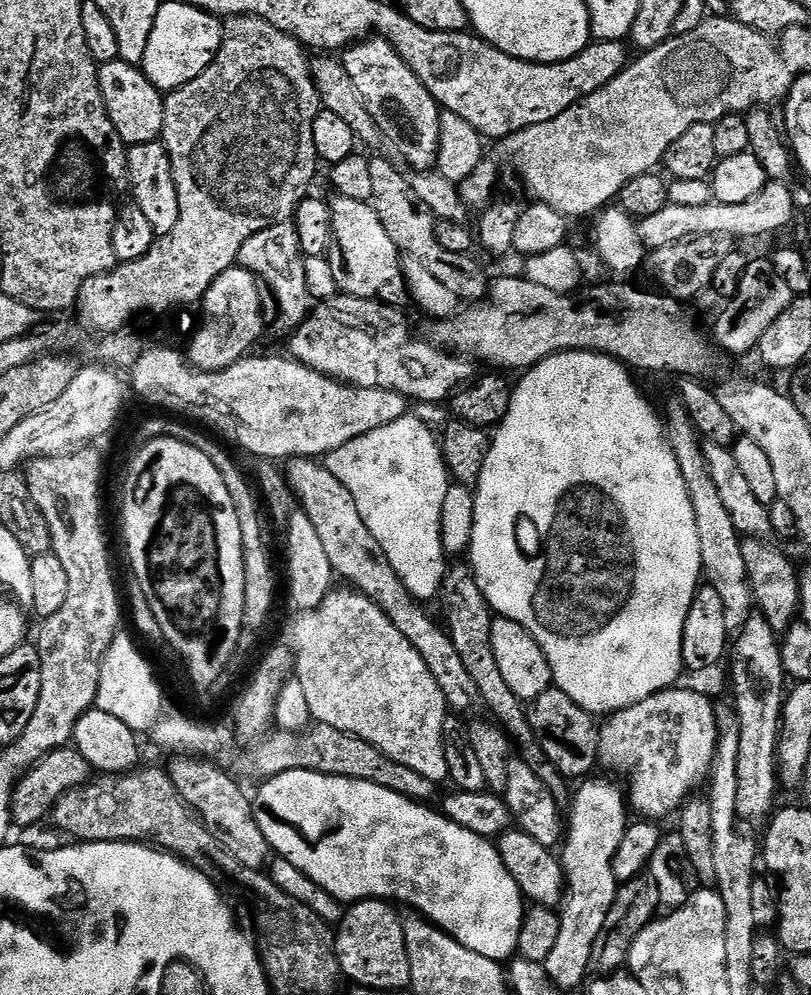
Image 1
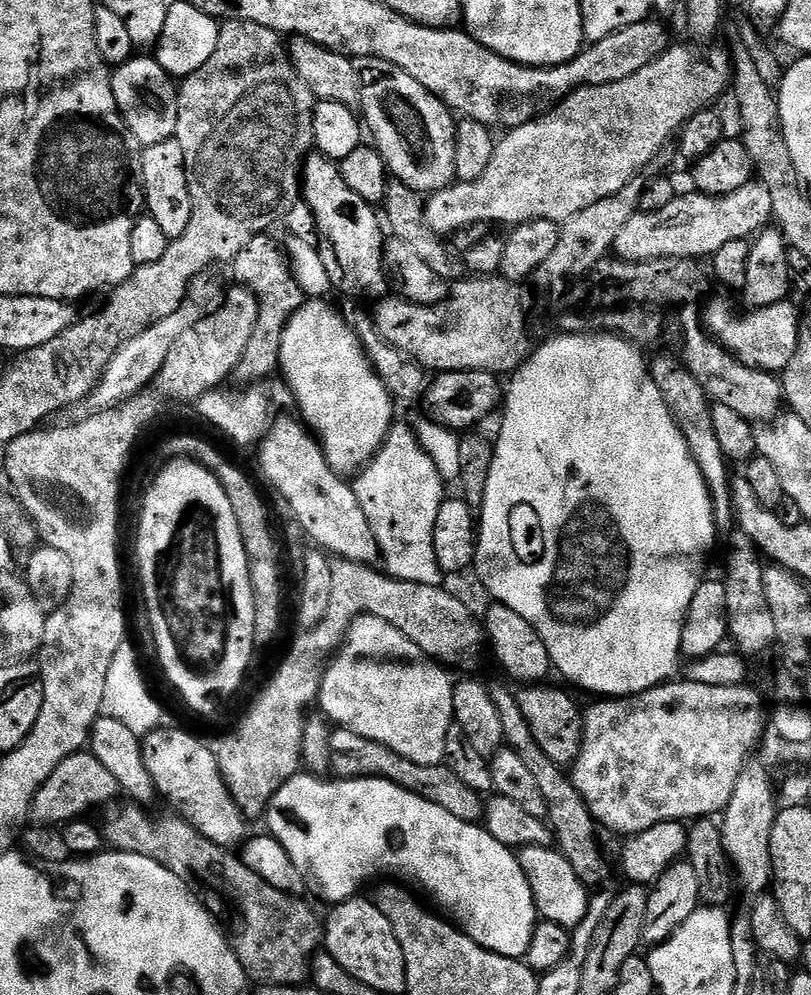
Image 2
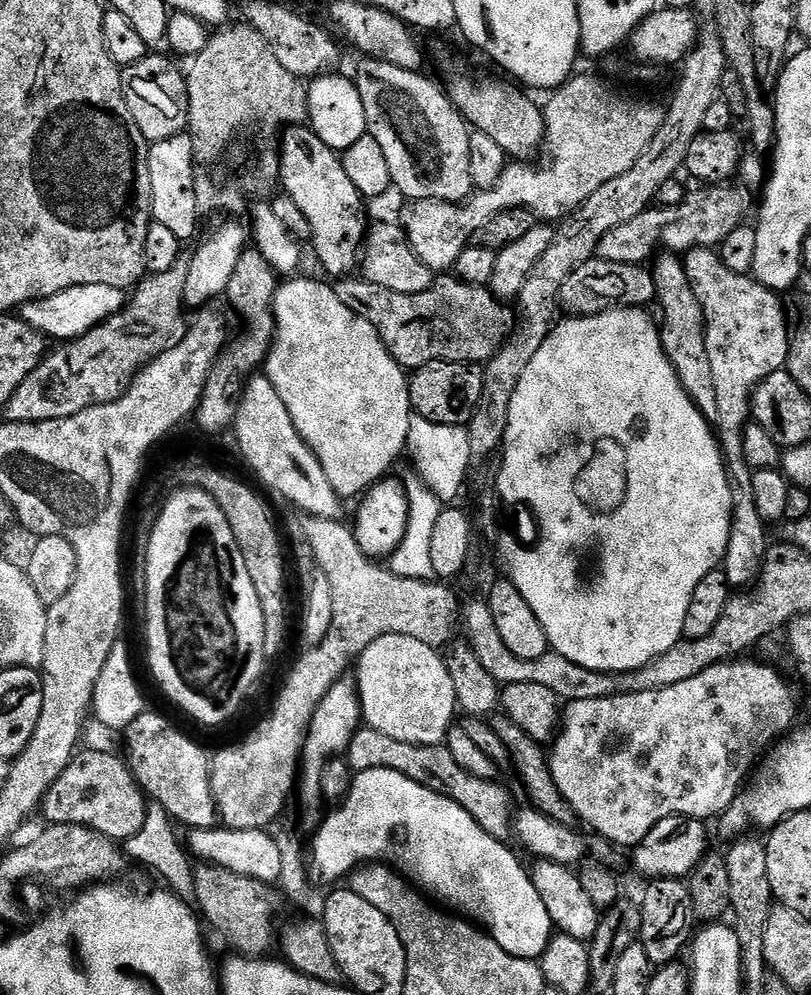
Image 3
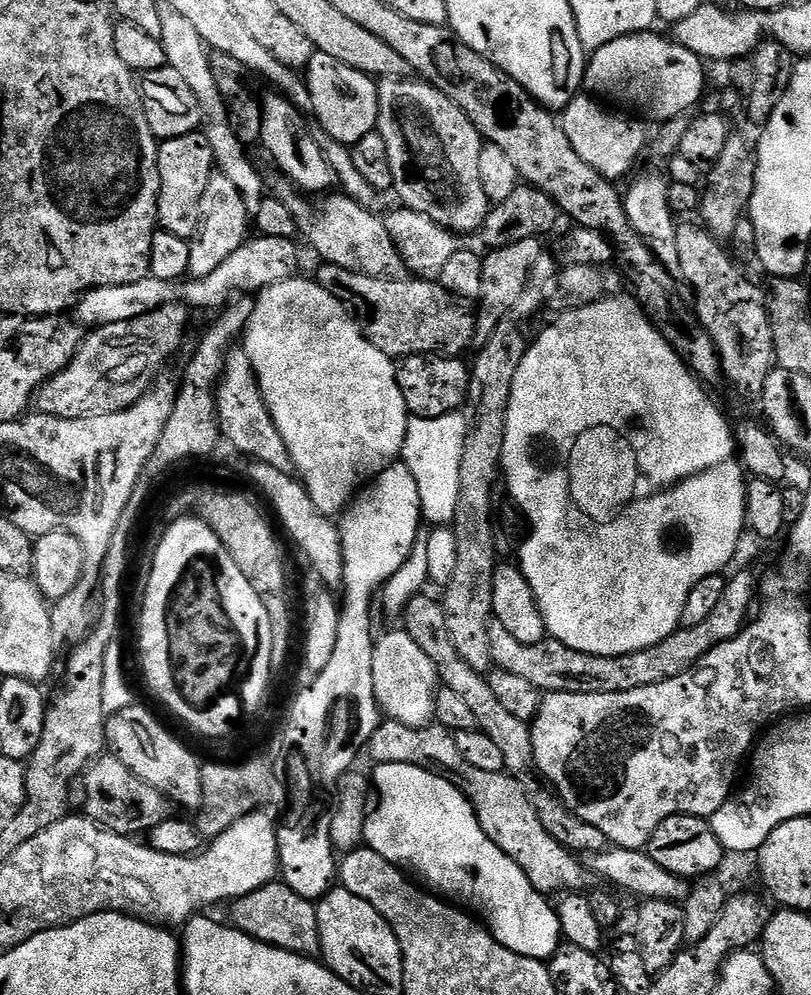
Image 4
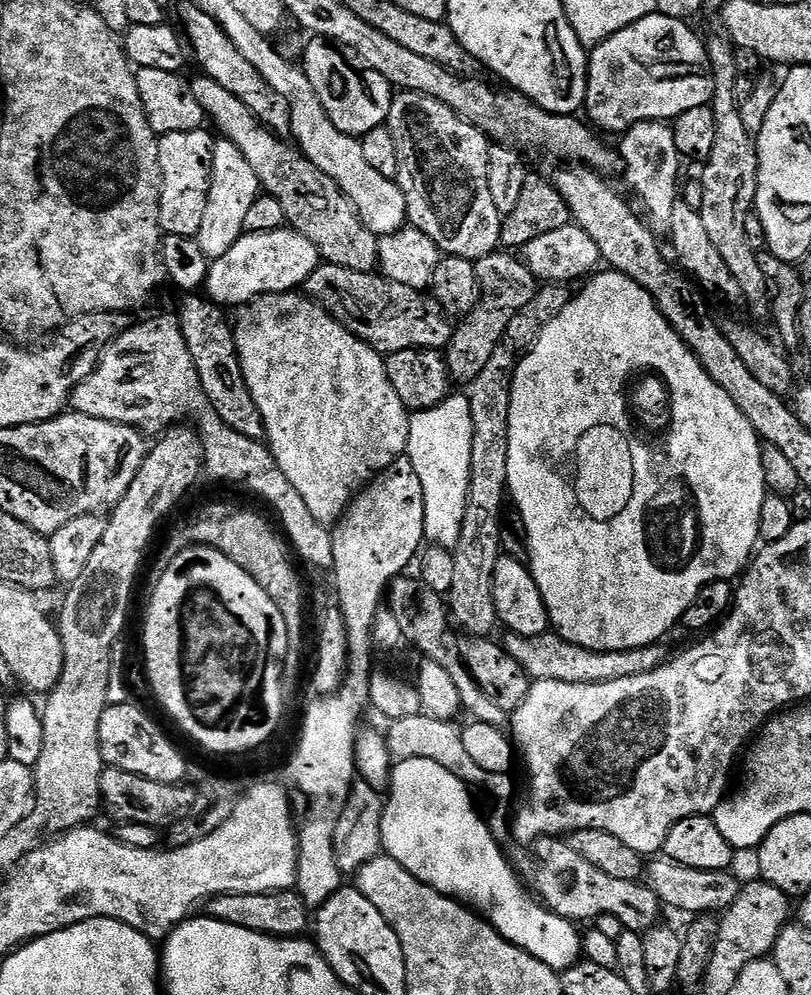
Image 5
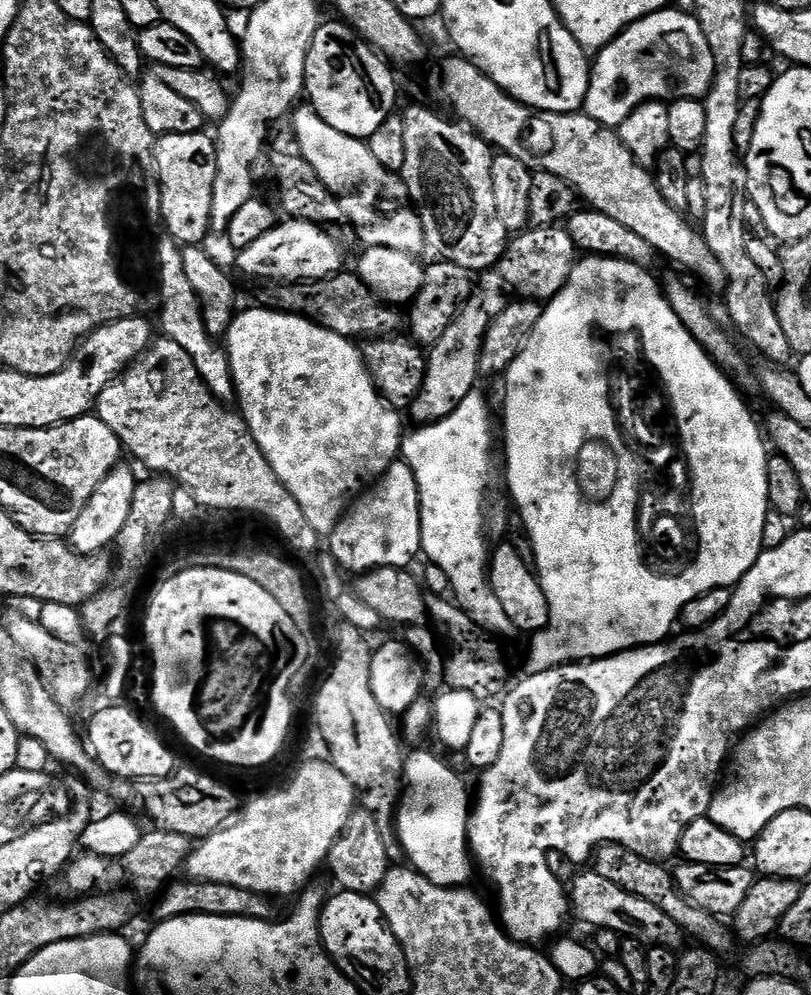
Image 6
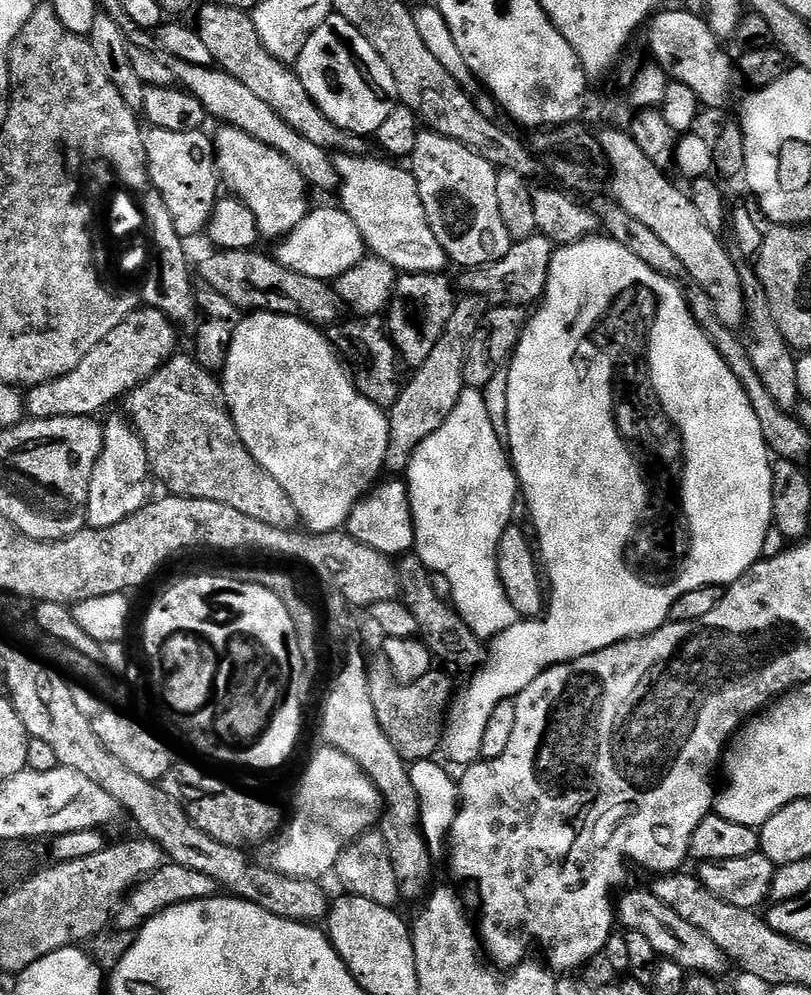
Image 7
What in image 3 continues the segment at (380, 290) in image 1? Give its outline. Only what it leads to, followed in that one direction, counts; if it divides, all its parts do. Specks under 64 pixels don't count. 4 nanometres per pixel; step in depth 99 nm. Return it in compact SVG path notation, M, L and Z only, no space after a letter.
M297 126L294 128L286 128L284 129L284 134L280 141L280 179L278 184L279 187L284 187L281 188L283 195L294 198L294 202L302 209L302 214L306 214L306 222L310 222L310 230L312 231L310 247L316 251L317 262L320 263L330 275L332 275L332 278L351 277L353 273L357 271L358 265L362 259L362 249L366 239L366 223L364 224L364 207L366 207L366 204L358 194L358 190L354 190L354 182L350 182L350 177L346 174L343 159L341 159L334 149L330 146L326 146L326 142L322 142L322 138L318 138L318 134L314 134L311 127Z

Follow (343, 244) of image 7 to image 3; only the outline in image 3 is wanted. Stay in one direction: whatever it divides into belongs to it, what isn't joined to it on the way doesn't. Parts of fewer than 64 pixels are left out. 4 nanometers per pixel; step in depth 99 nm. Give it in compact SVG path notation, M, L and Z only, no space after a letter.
M70 286L70 290L58 290L50 298L35 300L25 304L22 318L28 325L49 341L67 342L82 338L90 330L107 322L124 309L126 303L125 289L114 286Z

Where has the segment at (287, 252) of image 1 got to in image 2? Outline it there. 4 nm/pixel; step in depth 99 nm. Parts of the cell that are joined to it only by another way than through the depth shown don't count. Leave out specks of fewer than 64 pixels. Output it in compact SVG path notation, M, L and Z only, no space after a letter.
M265 234L263 236L255 236L254 238L250 238L250 242L246 242L246 246L242 246L242 250L238 250L238 254L235 258L230 261L230 269L232 268L232 276L237 285L241 288L248 288L249 291L253 292L256 295L256 301L258 302L258 306L260 309L258 310L258 322L254 322L254 334L250 334L250 343L246 345L246 350L242 350L242 358L238 362L238 366L236 367L234 373L234 380L237 380L237 385L240 386L252 386L257 382L264 382L264 379L267 378L268 375L273 371L274 373L279 369L280 366L280 351L282 350L282 334L286 330L286 326L290 322L290 318L293 314L295 314L300 307L302 307L306 302L306 297L304 295L304 291L298 286L298 282L294 278L294 274L292 273L292 266L288 262L288 257L281 245L279 243L275 244L274 241L271 240L271 235Z

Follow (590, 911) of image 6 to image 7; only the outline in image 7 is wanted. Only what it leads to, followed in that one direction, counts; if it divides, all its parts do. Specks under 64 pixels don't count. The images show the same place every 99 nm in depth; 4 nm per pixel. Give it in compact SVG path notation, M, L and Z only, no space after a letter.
M651 890L628 892L621 900L619 897L616 919L621 929L645 935L650 946L654 947L657 957L676 962L686 972L718 976L728 966L727 957L702 930L698 930L698 926L690 926L690 922L683 920L679 914L674 914L674 910L666 906L666 902L654 898Z

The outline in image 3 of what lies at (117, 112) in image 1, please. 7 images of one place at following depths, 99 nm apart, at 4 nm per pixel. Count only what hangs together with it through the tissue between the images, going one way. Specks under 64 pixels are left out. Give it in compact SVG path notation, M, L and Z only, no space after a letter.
M149 54L123 69L126 106L138 122L138 130L150 142L181 135L188 127L188 81L164 56Z

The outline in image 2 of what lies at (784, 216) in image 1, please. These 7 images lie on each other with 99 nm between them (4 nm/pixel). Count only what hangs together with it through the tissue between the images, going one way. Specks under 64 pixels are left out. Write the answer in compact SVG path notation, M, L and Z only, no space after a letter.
M753 178L749 184L734 190L734 194L725 196L703 196L695 192L689 196L677 196L668 206L657 212L639 211L622 226L616 239L615 255L622 260L630 262L642 262L643 260L657 260L658 258L711 258L722 246L729 242L748 240L755 237L761 230L769 227L772 220L772 203L770 202L770 190L762 181Z

